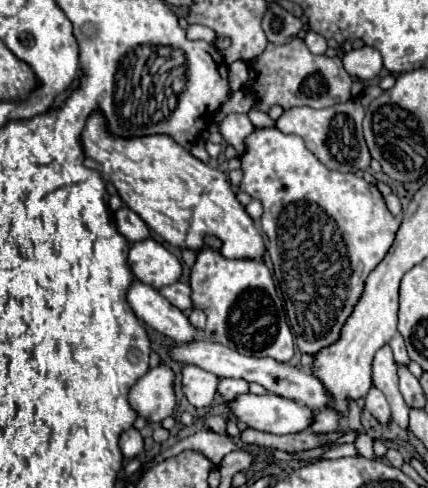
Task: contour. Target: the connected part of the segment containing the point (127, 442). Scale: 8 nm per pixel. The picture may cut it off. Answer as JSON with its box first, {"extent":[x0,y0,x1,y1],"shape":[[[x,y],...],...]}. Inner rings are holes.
{"extent":[119,428,143,460],"shape":[[[129,428],[129,430],[125,430],[121,434],[119,446],[121,446],[123,456],[127,460],[131,460],[131,458],[135,458],[135,456],[139,456],[143,452],[143,438],[141,438],[141,434],[135,428]]]}

